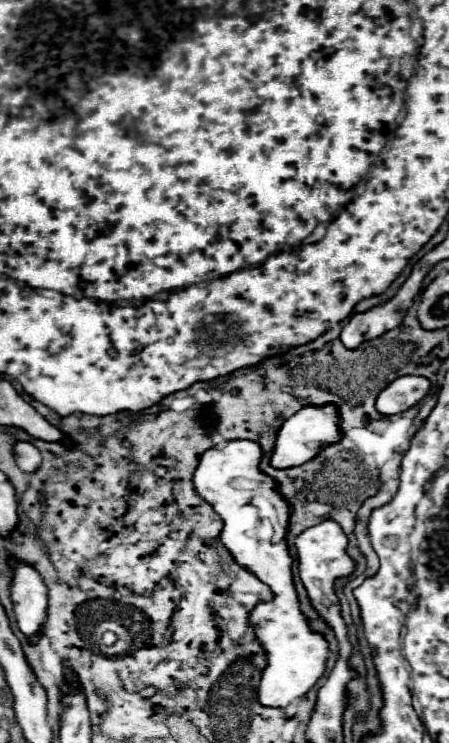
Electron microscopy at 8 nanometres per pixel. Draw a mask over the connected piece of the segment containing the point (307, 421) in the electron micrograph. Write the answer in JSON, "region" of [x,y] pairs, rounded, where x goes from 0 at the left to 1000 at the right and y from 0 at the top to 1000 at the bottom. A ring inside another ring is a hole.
{"region":[[[726,542],[726,545],[677,545],[659,559],[650,559],[633,572],[628,580],[619,580],[619,596],[606,610],[606,626],[610,629],[659,629],[673,626],[690,618],[699,618],[717,604],[731,599],[744,599],[762,591],[762,577],[757,577],[762,561],[753,553],[753,545]]]}

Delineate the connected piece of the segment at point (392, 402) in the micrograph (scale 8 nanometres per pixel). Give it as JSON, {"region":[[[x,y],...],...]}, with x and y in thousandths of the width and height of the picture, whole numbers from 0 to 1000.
{"region":[[[900,505],[878,510],[837,537],[837,548],[851,559],[900,556],[922,548],[958,524],[958,513],[935,505]]]}

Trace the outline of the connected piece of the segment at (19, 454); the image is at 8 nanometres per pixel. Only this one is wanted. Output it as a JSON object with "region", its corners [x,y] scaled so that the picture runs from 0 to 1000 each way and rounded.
{"region":[[[40,594],[31,599],[31,615],[36,615],[36,626],[58,634],[58,637],[71,637],[85,631],[85,623],[94,620],[89,615],[89,607],[62,596],[62,594]]]}

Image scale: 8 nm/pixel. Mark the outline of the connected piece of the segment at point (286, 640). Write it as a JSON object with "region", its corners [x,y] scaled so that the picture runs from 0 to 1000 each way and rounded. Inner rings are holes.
{"region":[[[503,594],[494,604],[463,604],[432,637],[432,655],[454,674],[494,696],[499,712],[490,728],[521,752],[566,769],[610,798],[606,809],[579,812],[557,836],[597,879],[597,898],[584,906],[575,943],[592,952],[637,952],[677,935],[722,906],[731,890],[731,863],[717,852],[690,847],[690,836],[668,822],[664,798],[650,779],[650,750],[637,725],[650,680],[624,666],[619,647],[579,634],[584,602],[570,594]],[[610,688],[610,693],[601,693]],[[624,701],[624,707],[615,707]]]}

